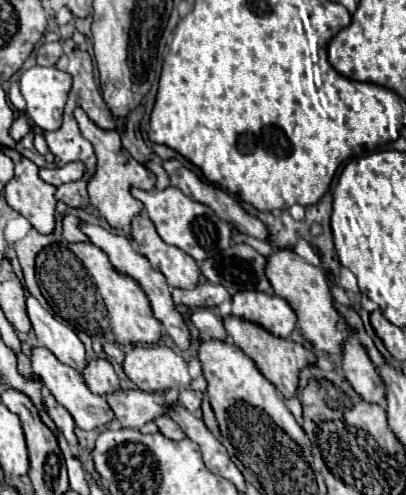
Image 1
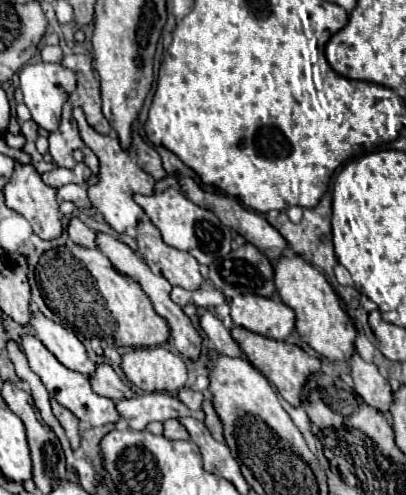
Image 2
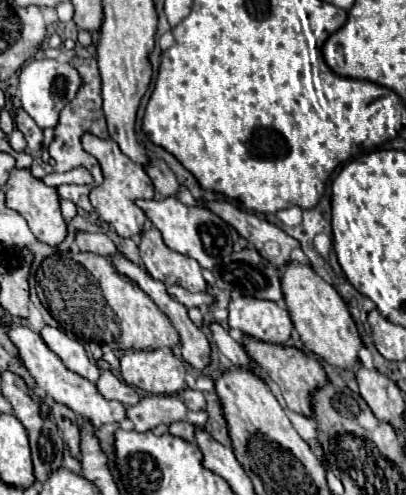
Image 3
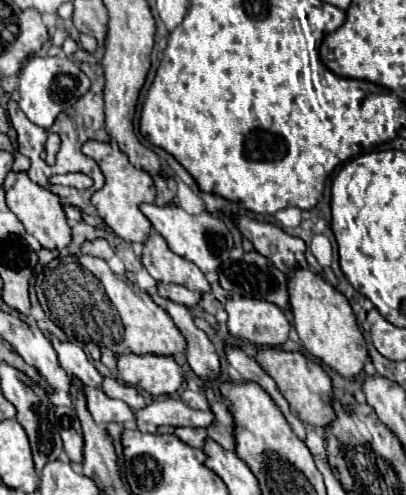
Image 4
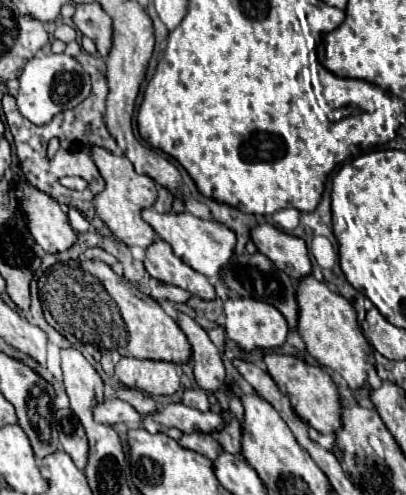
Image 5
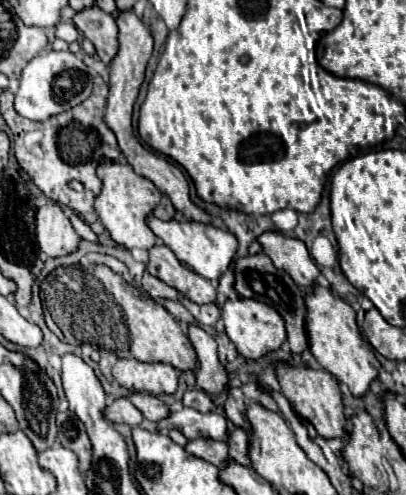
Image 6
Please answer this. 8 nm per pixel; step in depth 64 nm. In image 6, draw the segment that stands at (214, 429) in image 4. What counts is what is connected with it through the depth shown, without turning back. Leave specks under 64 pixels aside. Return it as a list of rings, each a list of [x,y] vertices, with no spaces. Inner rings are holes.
[[[236,428],[228,436],[228,448],[230,448],[230,458],[236,460],[238,464],[252,466],[250,456],[248,456],[248,434],[242,428]]]

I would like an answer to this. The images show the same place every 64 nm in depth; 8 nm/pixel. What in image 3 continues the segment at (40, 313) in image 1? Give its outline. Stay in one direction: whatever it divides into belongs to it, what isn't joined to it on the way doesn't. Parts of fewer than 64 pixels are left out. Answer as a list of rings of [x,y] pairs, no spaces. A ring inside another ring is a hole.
[[[44,326],[40,330],[40,336],[48,344],[48,348],[58,354],[58,358],[64,362],[64,366],[68,370],[80,374],[82,378],[86,378],[90,382],[98,380],[100,370],[98,370],[98,366],[94,362],[90,362],[84,346],[78,340],[74,340],[66,332],[62,332],[58,328],[52,328],[52,326]]]

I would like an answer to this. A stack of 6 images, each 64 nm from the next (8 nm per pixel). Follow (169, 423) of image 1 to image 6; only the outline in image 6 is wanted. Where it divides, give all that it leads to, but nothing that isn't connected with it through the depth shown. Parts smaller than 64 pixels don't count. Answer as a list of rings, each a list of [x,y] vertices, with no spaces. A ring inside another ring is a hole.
[[[196,438],[186,444],[186,450],[190,454],[194,454],[196,458],[202,458],[218,468],[224,468],[224,464],[228,464],[226,442],[218,442],[218,440],[210,440],[210,438]]]

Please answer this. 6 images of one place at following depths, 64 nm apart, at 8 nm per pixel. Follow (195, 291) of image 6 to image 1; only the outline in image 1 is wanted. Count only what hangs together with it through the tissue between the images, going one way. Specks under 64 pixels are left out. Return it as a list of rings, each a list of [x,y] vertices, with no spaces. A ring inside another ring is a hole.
[[[140,214],[140,254],[146,256],[152,268],[160,270],[174,288],[194,288],[200,282],[196,260],[180,248],[166,244],[146,214]]]

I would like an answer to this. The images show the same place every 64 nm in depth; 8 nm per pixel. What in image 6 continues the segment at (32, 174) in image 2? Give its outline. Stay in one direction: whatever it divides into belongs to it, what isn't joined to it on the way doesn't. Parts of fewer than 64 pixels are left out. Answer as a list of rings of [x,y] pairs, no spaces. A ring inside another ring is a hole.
[[[58,204],[42,206],[36,212],[36,238],[48,258],[66,256],[78,250],[80,236]]]

